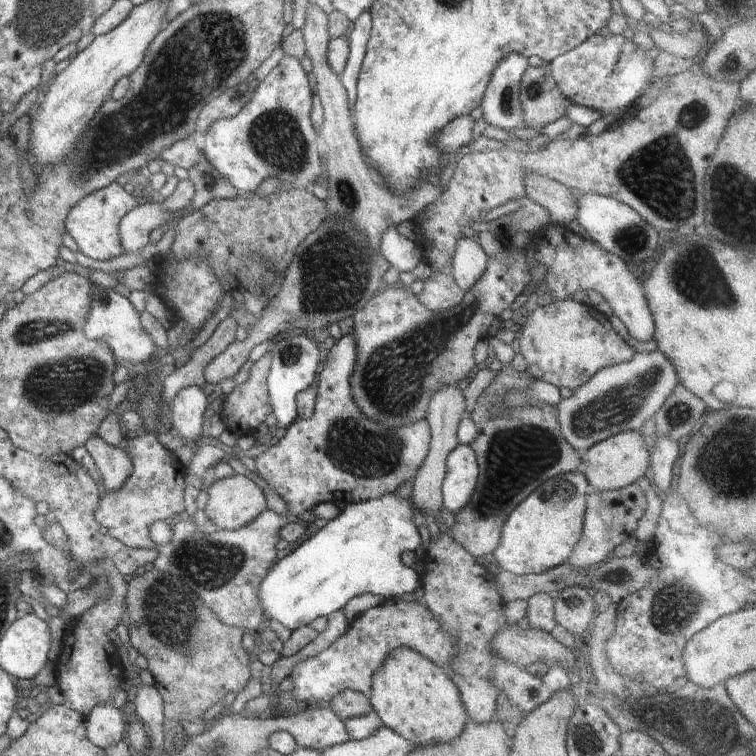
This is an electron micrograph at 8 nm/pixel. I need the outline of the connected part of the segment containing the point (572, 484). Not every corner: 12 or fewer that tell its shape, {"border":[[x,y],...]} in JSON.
{"border":[[580,470],[549,478],[504,522],[512,574],[568,561],[583,531]]}

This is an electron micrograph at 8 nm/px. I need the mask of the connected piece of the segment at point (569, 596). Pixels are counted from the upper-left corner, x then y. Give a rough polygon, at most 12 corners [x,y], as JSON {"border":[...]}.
{"border":[[590,590],[555,593],[556,622],[577,636],[598,608]]}

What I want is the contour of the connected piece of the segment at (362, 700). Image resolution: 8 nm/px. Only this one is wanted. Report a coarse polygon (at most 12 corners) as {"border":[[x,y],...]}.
{"border":[[344,689],[329,700],[343,721],[374,712],[369,697]]}

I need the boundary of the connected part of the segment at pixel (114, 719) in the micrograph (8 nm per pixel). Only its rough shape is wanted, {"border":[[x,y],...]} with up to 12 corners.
{"border":[[112,701],[85,717],[86,736],[107,749],[122,740],[126,715]]}

